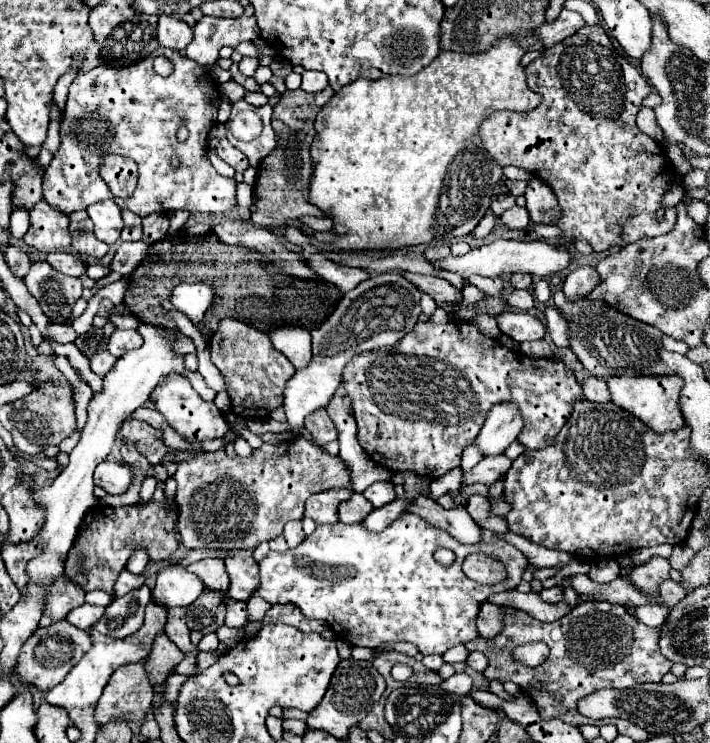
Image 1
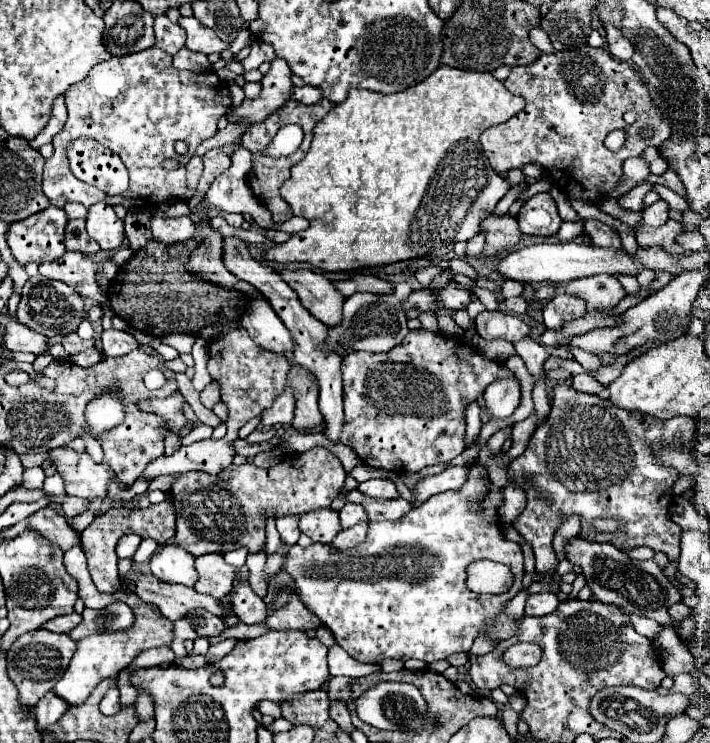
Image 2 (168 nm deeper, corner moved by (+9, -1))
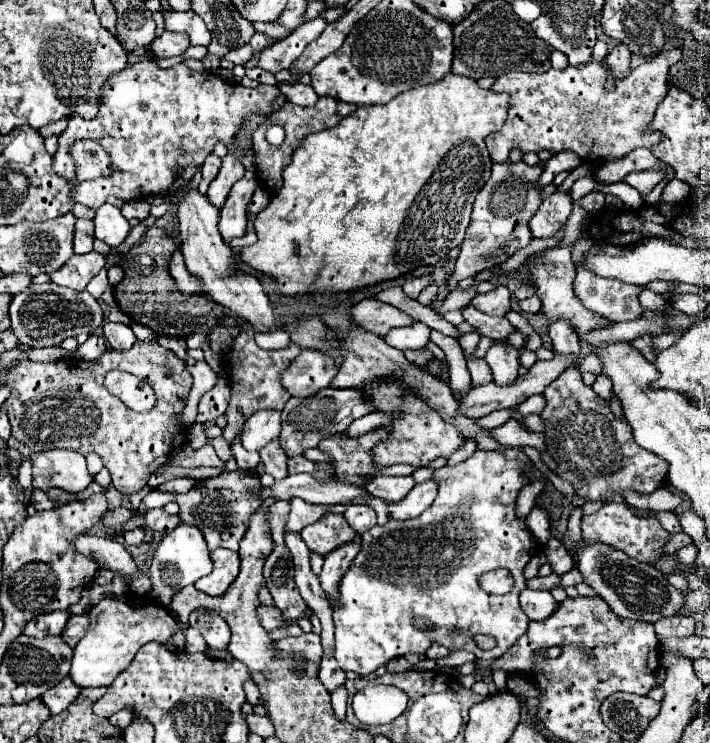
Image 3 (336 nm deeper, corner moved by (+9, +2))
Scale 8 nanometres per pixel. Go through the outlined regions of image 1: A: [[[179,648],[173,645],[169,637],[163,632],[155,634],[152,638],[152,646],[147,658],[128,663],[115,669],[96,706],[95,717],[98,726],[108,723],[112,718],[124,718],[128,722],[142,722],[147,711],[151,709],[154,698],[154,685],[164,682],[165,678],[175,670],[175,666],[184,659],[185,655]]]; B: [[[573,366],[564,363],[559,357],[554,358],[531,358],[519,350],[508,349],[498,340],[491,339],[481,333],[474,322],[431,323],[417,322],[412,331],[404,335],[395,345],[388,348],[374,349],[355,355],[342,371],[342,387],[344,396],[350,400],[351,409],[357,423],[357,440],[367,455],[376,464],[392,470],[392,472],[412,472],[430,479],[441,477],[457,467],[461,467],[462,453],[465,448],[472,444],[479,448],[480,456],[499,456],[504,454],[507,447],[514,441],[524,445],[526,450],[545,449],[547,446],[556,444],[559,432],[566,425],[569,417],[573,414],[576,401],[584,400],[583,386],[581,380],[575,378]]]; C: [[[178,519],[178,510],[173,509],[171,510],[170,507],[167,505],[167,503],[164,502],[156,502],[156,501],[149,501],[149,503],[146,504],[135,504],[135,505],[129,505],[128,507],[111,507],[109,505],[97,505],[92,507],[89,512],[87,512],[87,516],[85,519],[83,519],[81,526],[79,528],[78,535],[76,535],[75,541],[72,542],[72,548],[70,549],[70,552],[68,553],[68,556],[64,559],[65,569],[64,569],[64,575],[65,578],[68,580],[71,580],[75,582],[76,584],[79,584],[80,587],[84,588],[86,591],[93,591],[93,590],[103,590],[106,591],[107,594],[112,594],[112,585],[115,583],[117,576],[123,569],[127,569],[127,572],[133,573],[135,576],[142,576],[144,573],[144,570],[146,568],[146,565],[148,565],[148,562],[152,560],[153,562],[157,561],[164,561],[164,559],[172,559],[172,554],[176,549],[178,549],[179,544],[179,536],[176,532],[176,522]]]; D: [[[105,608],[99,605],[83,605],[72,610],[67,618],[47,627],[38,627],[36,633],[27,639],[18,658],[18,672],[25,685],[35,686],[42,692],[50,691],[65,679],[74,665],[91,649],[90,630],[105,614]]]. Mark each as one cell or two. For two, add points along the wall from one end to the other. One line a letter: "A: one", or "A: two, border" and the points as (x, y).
A: two, border (146, 658), (145, 670), (148, 679), (153, 685)
B: two, border (516, 440), (523, 425), (518, 409), (512, 403), (497, 403), (486, 415), (474, 443)
C: two, border (150, 559), (141, 548), (137, 548), (130, 555), (125, 568)
D: two, border (65, 618), (82, 630), (88, 631)

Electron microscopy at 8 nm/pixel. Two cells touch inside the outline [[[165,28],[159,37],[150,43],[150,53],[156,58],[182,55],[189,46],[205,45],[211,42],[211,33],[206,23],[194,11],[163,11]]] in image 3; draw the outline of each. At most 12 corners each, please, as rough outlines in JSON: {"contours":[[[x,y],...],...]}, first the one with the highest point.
{"contours":[[[163,11],[165,28],[188,34],[192,45],[211,42],[194,11]],[[164,28],[150,43],[156,58],[182,55],[191,45],[188,34]]]}

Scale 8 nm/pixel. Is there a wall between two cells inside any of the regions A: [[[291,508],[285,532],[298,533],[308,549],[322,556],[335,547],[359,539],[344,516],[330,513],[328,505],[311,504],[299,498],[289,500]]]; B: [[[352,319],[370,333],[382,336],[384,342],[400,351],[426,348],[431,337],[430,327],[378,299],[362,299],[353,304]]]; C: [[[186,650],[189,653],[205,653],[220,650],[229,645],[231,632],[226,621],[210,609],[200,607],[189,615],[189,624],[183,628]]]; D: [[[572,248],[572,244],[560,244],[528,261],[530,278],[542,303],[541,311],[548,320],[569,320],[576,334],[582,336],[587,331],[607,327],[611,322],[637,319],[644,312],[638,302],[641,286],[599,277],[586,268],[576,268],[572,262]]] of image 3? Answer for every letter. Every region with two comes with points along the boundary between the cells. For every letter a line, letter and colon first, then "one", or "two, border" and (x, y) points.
A: two, border (329, 512), (326, 512), (316, 521), (307, 524), (298, 533)
B: two, border (417, 321), (409, 325), (392, 326), (382, 336)
C: two, border (188, 625), (194, 626), (197, 629), (210, 649)
D: two, border (576, 268), (572, 282), (573, 292), (588, 309), (600, 314), (610, 322)

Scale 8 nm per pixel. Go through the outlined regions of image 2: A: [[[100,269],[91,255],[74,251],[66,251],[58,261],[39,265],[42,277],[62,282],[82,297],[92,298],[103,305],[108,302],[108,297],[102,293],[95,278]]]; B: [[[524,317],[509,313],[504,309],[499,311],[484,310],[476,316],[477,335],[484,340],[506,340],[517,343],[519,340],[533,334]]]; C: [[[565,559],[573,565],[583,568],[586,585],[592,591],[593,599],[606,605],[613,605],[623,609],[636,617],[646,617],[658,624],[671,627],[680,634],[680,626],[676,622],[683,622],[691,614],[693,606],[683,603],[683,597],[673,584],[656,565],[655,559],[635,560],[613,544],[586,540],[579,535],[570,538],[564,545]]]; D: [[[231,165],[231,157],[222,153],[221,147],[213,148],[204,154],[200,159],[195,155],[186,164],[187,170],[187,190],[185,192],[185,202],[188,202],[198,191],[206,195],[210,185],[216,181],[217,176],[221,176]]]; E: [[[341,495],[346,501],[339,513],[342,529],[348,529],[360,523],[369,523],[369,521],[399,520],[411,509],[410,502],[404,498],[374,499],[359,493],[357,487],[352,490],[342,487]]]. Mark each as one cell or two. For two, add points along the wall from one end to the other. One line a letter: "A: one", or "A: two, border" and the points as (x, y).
A: one
B: one
C: two, border (682, 603), (674, 603), (668, 609), (669, 614), (676, 621)
D: two, border (202, 159), (202, 171), (199, 175), (197, 190)
E: two, border (346, 503), (348, 501), (359, 503), (364, 508), (369, 520)

